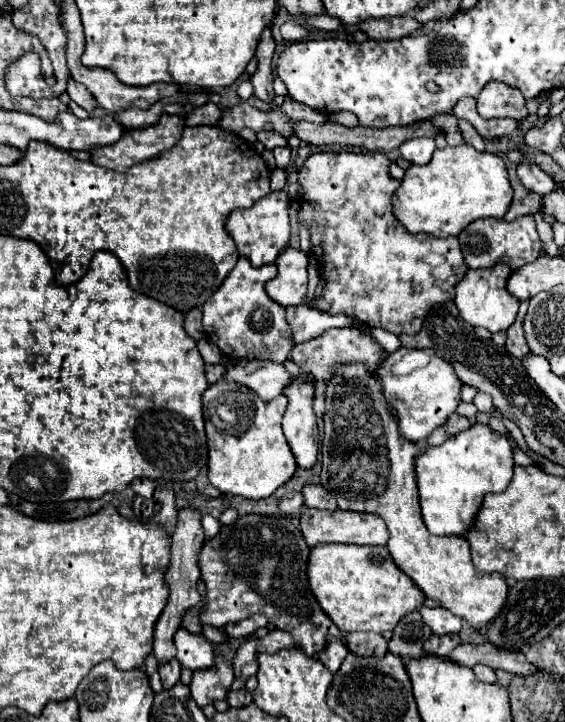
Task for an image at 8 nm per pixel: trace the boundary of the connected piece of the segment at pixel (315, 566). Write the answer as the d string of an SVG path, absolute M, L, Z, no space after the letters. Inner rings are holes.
M318 544L316 548L310 550L308 556L308 584L310 590L316 598L316 602L322 606L324 614L346 634L346 632L358 632L358 630L368 630L368 632L386 632L392 630L406 612L416 610L422 606L424 594L400 568L396 568L392 556L388 554L386 546L370 546L370 548L360 548L360 546L346 546L346 544Z

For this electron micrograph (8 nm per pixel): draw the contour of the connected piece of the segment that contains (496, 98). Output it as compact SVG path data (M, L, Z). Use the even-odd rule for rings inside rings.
M488 82L478 96L478 114L486 120L490 118L524 120L528 110L520 90L510 88L504 82Z

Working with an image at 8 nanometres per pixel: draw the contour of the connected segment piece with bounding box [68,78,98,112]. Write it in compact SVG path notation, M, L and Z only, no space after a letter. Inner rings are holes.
M72 78L68 80L68 94L78 106L82 106L88 112L94 112L98 108L98 104L96 104L94 96L88 92L88 88L84 88L82 84L76 84L76 80L72 80Z

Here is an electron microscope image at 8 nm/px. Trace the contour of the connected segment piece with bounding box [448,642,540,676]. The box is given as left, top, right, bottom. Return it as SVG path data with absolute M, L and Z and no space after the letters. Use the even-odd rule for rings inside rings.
M490 642L484 644L460 644L450 654L450 660L462 664L462 666L474 666L474 664L486 664L494 670L504 670L516 676L534 676L540 672L534 664L530 664L524 656L524 652L514 650L502 650Z

